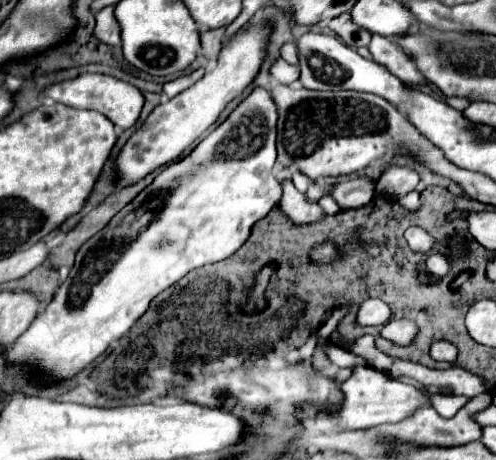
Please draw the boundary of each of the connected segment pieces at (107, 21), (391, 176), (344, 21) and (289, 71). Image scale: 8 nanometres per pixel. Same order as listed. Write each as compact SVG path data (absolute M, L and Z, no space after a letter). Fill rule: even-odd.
M113 6L103 8L99 14L95 14L95 38L101 40L103 44L111 44L111 46L119 46L121 44L121 36L119 36L119 28L117 28L117 20L113 20Z
M391 166L375 182L375 196L401 198L415 190L419 184L419 174L409 166Z
M341 14L333 20L329 20L329 30L333 30L335 34L341 36L341 40L345 44L349 44L349 48L361 48L361 46L367 46L371 42L371 32L357 26L353 20L351 20L351 14Z
M279 56L279 58L273 62L273 66L271 66L271 80L273 80L275 84L291 84L291 82L297 80L297 76L299 76L297 66L287 64L281 56Z

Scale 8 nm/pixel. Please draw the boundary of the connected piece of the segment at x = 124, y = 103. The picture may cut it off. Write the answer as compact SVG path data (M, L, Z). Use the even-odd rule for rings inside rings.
M81 74L73 80L51 84L41 92L41 96L51 98L53 102L59 102L59 104L65 104L71 108L101 112L115 124L117 130L127 130L127 128L135 126L135 122L139 120L141 108L143 108L143 94L135 86L131 86L123 80L117 80L113 76L107 76L107 74Z

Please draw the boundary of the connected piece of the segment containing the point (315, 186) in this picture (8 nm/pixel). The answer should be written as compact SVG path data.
M317 180L317 182L313 182L313 184L309 186L309 190L305 192L307 200L313 202L313 204L317 204L321 196L333 192L333 184L335 184L335 182L337 182L337 180Z

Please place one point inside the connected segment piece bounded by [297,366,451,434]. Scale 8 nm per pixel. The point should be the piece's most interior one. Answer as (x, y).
(371, 399)

